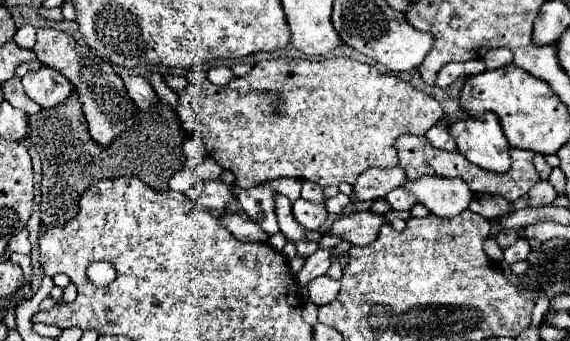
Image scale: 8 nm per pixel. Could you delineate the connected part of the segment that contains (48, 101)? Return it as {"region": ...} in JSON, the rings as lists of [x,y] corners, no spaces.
{"region":[[[45,65],[37,71],[27,71],[23,75],[23,87],[25,93],[41,107],[55,107],[73,91],[73,85],[69,85],[69,79],[65,79],[61,71],[51,71],[51,67]]]}

